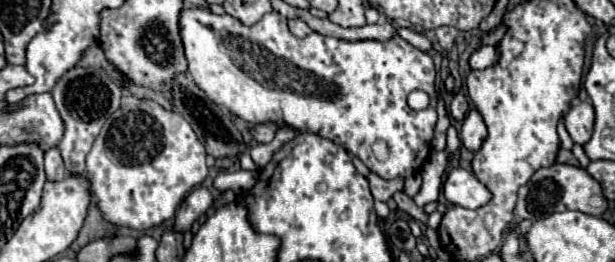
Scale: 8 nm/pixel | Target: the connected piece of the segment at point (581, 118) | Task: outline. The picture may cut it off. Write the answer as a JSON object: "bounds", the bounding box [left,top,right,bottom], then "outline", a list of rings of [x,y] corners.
{"bounds":[563,102,595,146],"outline":[[[579,102],[571,106],[571,110],[563,118],[565,128],[571,134],[573,142],[581,146],[587,144],[593,134],[593,120],[595,120],[595,112],[593,112],[591,102]]]}

